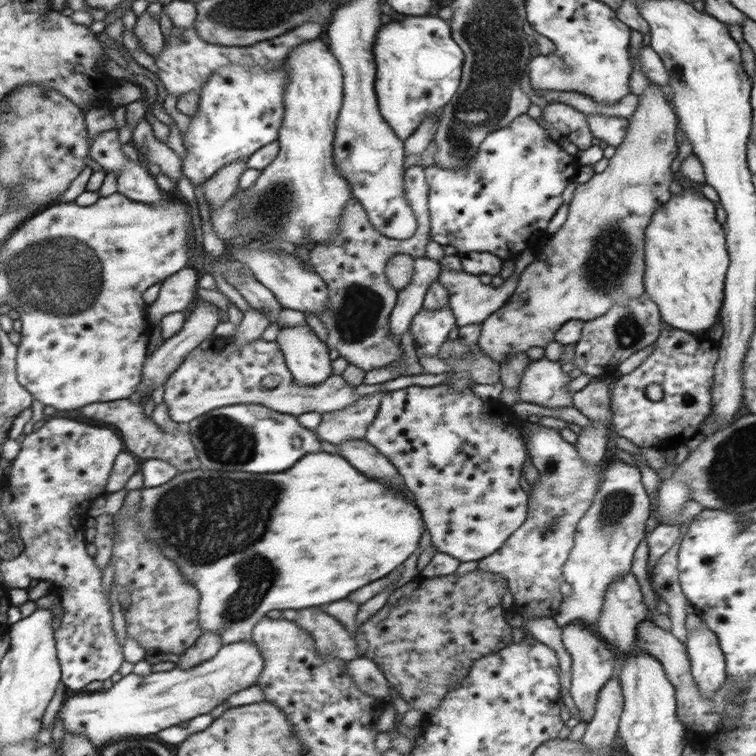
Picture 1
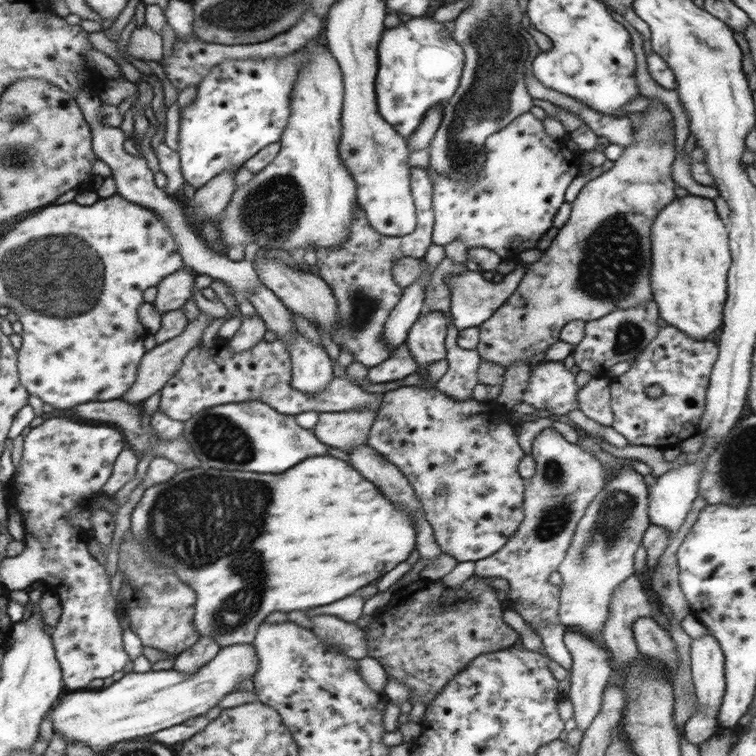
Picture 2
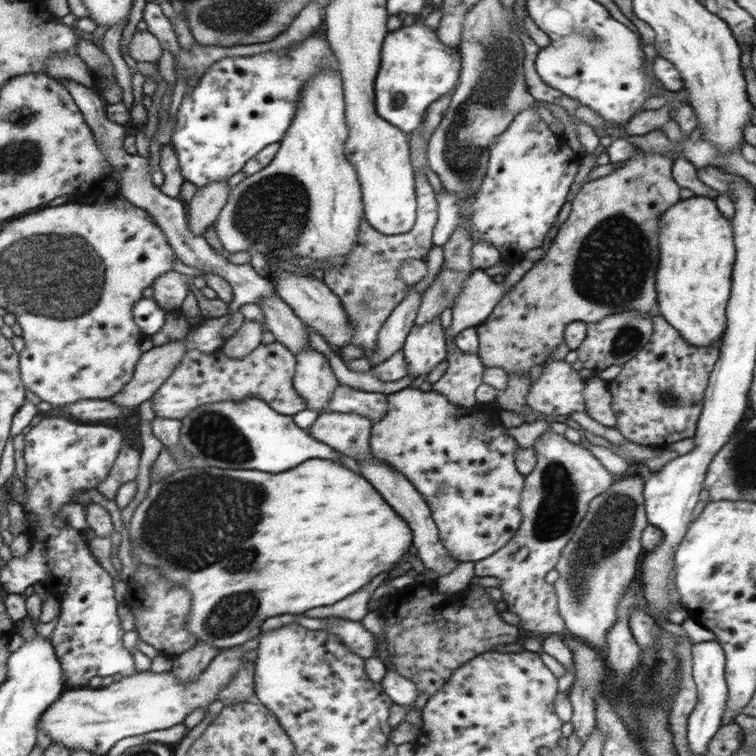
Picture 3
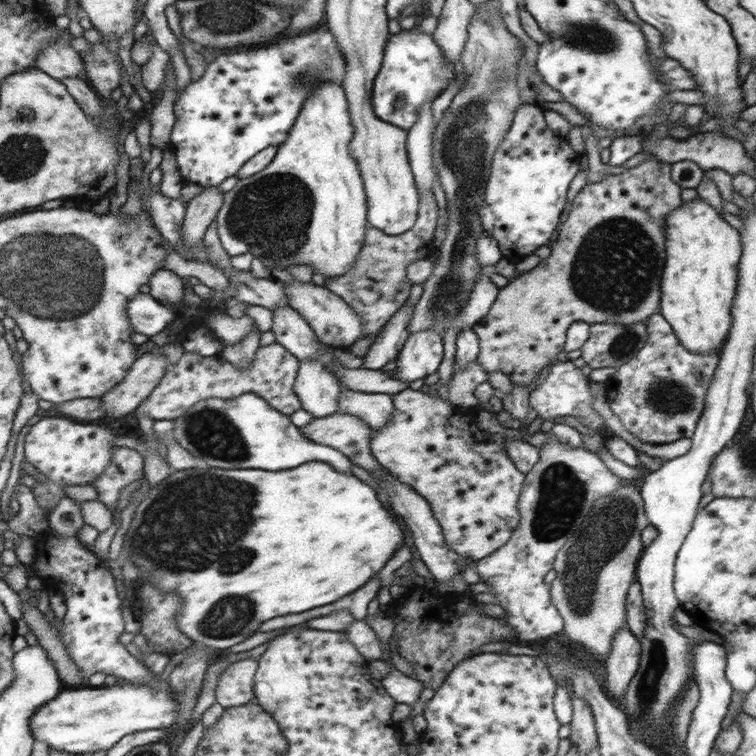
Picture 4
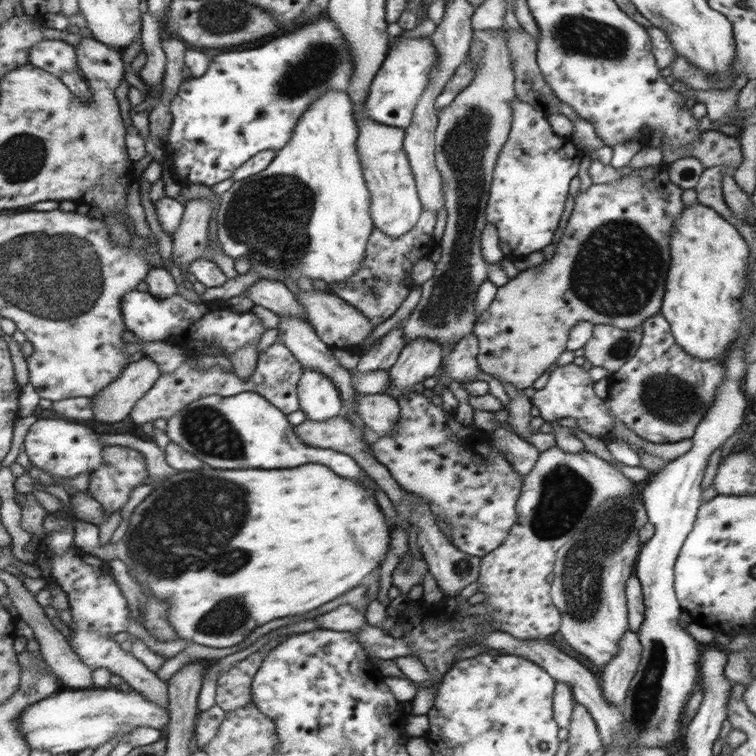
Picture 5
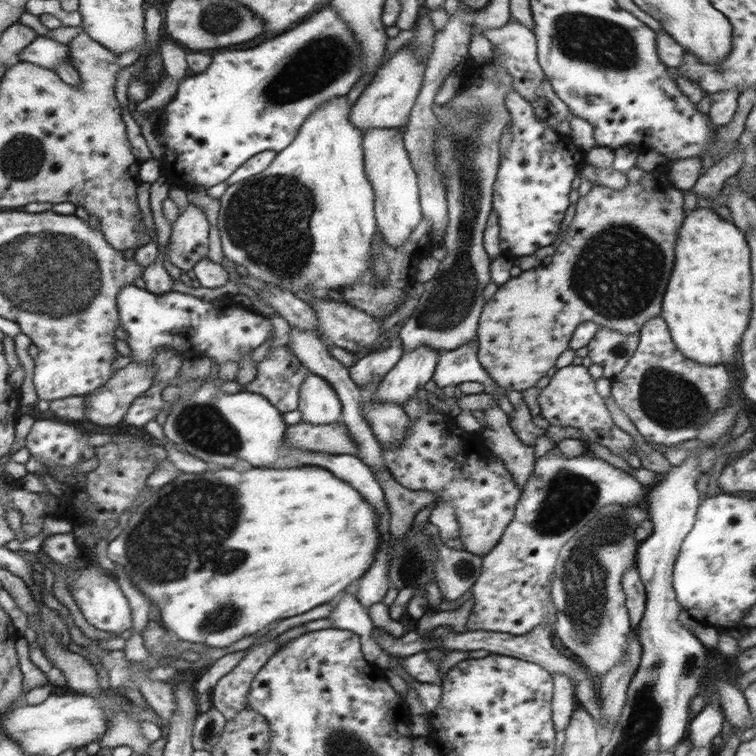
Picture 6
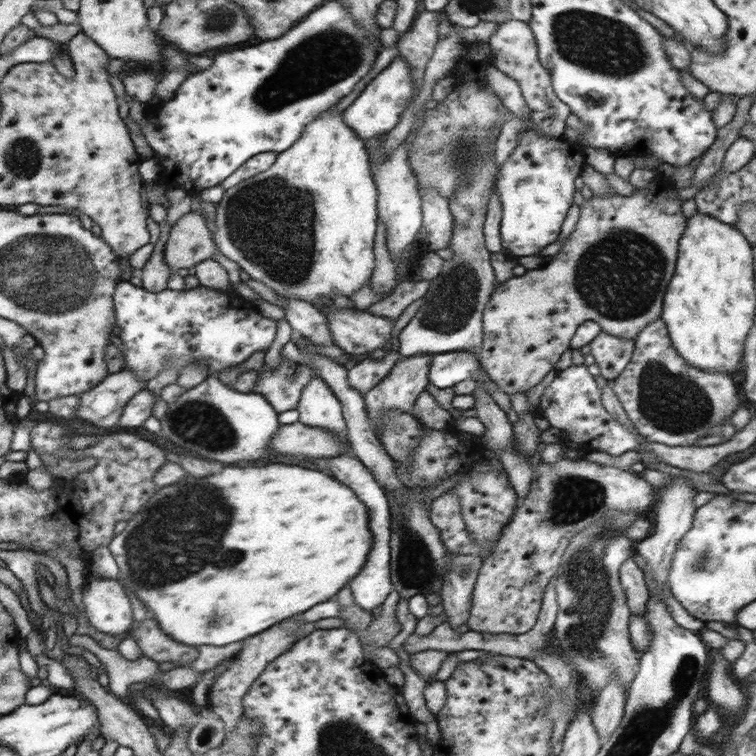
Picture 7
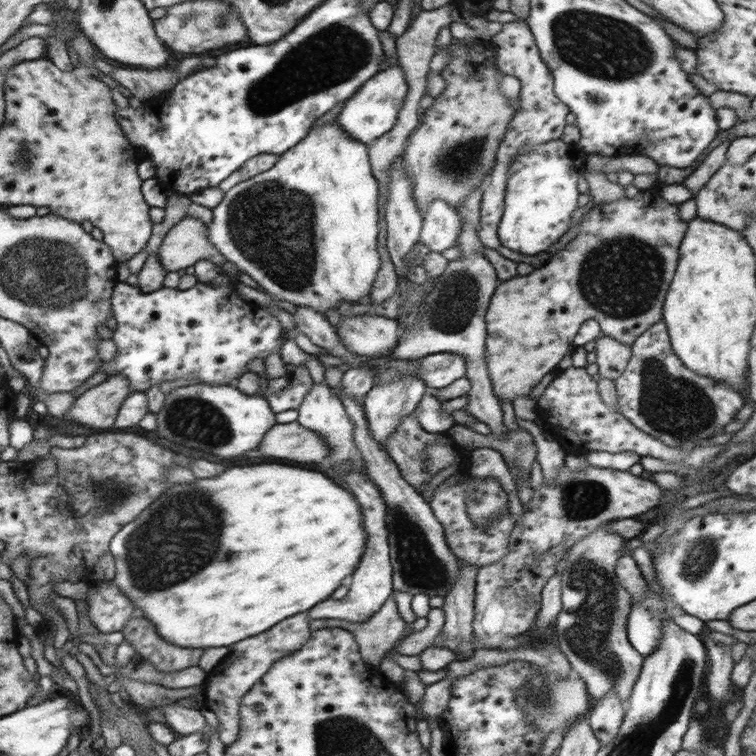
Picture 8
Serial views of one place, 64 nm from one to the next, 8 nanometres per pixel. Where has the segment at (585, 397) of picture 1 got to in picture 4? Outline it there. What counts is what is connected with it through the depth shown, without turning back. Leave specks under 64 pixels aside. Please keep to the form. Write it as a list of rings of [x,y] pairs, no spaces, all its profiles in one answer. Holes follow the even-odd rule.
[[[590,382],[590,390],[593,395],[593,409],[602,417],[605,428],[614,431],[617,436],[622,437],[628,444],[631,444],[638,451],[642,451],[648,456],[659,457],[661,459],[673,459],[683,454],[686,454],[691,447],[691,438],[681,438],[668,444],[650,444],[642,442],[633,434],[630,434],[621,423],[621,420],[616,416],[609,405],[609,400],[606,395],[604,386],[599,382]]]

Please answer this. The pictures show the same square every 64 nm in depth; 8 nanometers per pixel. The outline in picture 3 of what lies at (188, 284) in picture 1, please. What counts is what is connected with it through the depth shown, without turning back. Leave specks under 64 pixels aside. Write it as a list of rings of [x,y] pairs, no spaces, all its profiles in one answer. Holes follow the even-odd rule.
[[[171,270],[158,277],[151,286],[154,289],[153,298],[165,310],[179,310],[188,296],[188,275]]]

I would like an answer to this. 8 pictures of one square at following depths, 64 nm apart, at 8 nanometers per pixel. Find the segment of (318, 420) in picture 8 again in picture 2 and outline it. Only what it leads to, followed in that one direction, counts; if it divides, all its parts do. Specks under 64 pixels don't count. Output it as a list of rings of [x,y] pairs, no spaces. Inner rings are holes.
[[[299,332],[286,348],[292,364],[291,386],[307,395],[324,390],[335,376],[333,360],[326,349]]]

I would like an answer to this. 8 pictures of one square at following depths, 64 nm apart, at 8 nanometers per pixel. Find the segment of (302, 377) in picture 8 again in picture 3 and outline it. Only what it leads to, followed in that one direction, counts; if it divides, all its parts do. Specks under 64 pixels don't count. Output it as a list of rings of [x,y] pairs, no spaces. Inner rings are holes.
[[[278,341],[260,343],[241,359],[227,357],[221,349],[210,355],[191,349],[185,352],[181,364],[150,398],[154,401],[155,416],[182,420],[199,406],[212,402],[239,401],[247,396],[262,399],[280,414],[293,416],[307,409],[306,399],[293,386],[296,365],[295,354]]]

